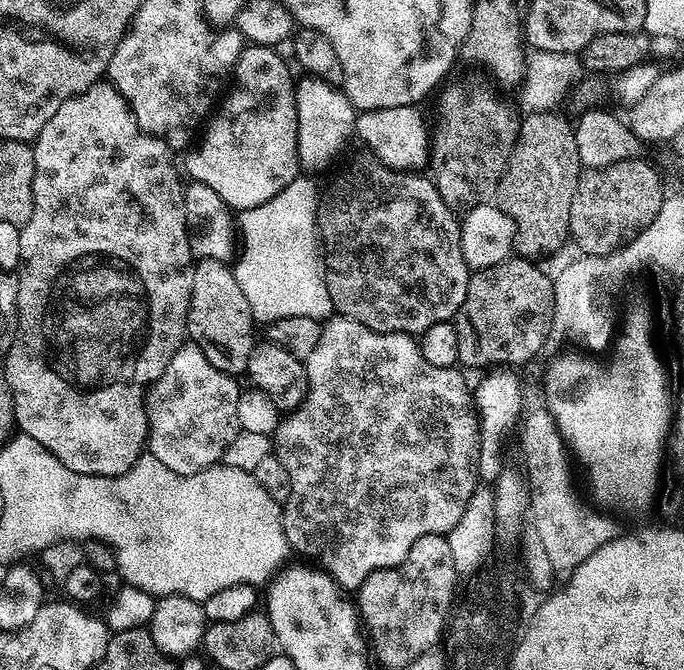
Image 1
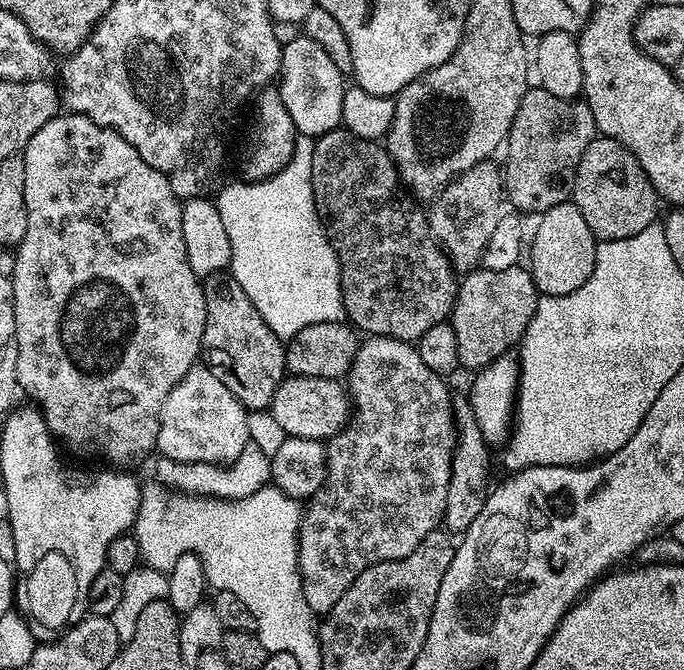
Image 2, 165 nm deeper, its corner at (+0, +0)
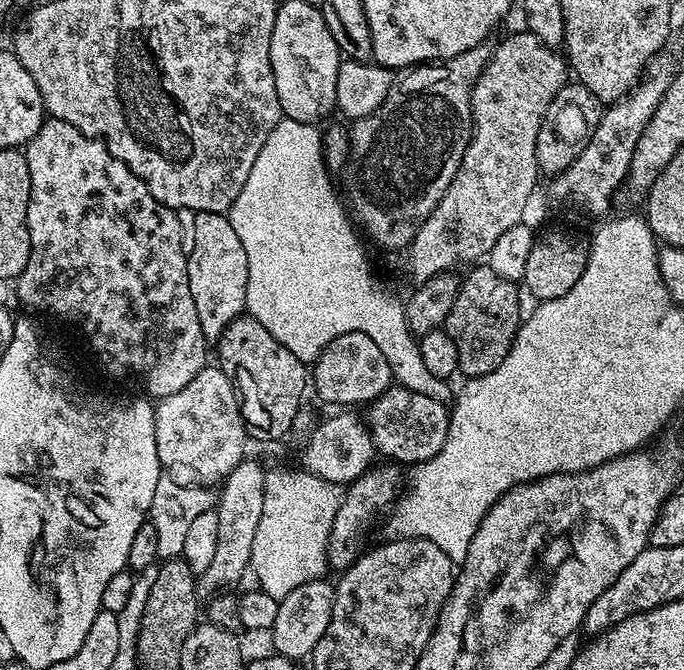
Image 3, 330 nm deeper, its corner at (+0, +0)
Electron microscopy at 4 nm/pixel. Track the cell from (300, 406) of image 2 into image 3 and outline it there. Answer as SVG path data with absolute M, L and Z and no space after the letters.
M393 386L367 405L366 423L372 436L372 447L381 457L397 465L415 466L434 458L446 442L450 423L450 408L445 401L426 398L426 394Z

